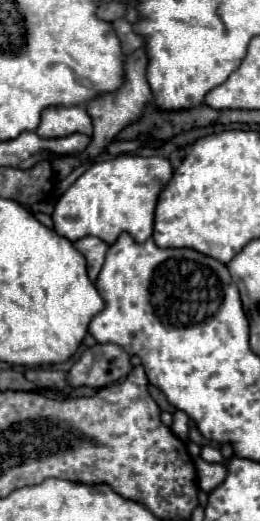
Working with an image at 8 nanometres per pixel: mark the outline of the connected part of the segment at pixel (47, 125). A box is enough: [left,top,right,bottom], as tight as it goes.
[37,107,93,137]

